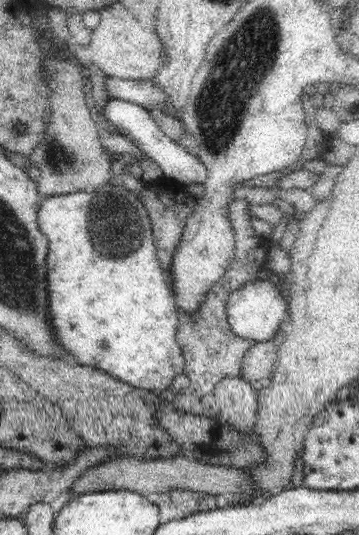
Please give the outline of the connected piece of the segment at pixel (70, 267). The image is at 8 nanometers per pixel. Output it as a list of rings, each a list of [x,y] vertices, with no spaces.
[[[108,182],[94,192],[77,191],[77,193],[44,198],[38,207],[36,222],[41,233],[46,237],[47,317],[51,321],[49,325],[51,325],[51,331],[53,331],[57,346],[81,366],[93,367],[121,383],[126,383],[135,389],[151,391],[154,395],[160,396],[171,385],[171,381],[177,375],[182,375],[185,361],[181,357],[179,346],[177,346],[176,333],[179,312],[170,294],[168,278],[160,266],[156,247],[154,246],[150,219],[142,201],[124,186],[115,186]]]

